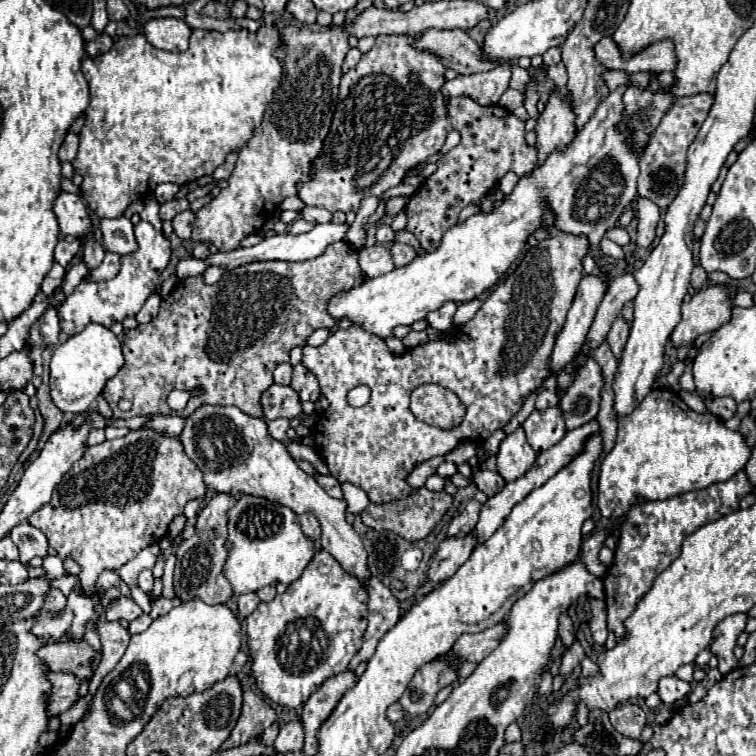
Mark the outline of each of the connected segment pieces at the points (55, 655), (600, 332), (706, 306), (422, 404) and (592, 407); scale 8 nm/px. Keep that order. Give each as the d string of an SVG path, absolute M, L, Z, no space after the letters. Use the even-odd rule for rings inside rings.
M67 639L45 645L37 655L47 663L49 671L71 671L71 675L79 675L79 681L89 681L101 663L101 657L85 639L79 639L79 643L75 643L75 639Z
M635 261L631 271L623 273L617 279L611 281L611 285L609 285L609 289L607 289L607 293L605 293L605 297L603 297L599 309L597 309L595 321L593 321L593 325L587 333L587 343L583 345L583 351L589 351L589 349L593 351L607 337L607 333L611 329L611 323L621 313L623 305L627 301L635 299L635 295L639 293L639 285L635 283L633 275L641 265L643 265L643 261Z
M709 285L699 289L689 303L681 307L681 321L671 333L671 341L675 347L691 345L693 339L701 333L713 333L727 319L731 319L731 311L735 291L731 285Z
M421 385L411 395L411 411L419 421L449 429L461 423L465 407L455 393L441 385Z
M593 357L581 365L573 385L563 393L559 407L565 415L567 427L575 429L581 427L597 417L599 403L603 391L603 373L599 371L599 363Z

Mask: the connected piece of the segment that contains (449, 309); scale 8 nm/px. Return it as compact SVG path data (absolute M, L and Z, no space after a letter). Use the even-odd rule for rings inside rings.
M447 301L443 307L439 307L437 311L431 311L427 315L427 325L441 331L441 333L447 333L451 327L453 327L453 315L457 311L457 303L455 301Z

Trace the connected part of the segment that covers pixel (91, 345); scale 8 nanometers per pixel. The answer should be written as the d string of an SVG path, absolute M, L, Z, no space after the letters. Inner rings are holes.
M89 323L81 333L69 337L63 345L59 345L51 359L51 399L63 413L85 413L95 399L101 395L105 383L123 367L123 353L119 339L111 333L111 329Z

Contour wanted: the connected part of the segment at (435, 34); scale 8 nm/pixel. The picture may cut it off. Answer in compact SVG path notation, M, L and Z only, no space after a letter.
M427 29L419 35L419 41L415 43L419 49L429 49L431 53L439 55L443 63L457 71L459 75L475 75L483 71L491 71L497 67L497 63L491 63L491 59L483 59L481 47L469 37L465 31L437 31Z

